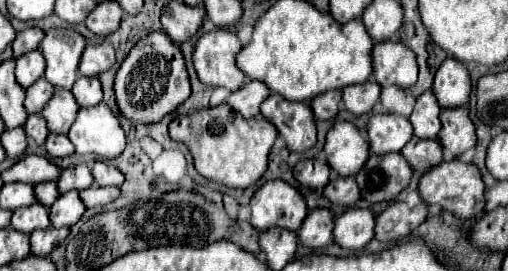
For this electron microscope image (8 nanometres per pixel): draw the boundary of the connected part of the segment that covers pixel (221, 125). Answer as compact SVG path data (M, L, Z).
M220 104L214 108L176 116L170 122L170 136L190 148L194 166L204 178L232 188L248 188L254 186L266 172L268 154L278 136L278 130L264 116L248 120L232 110L228 104Z

